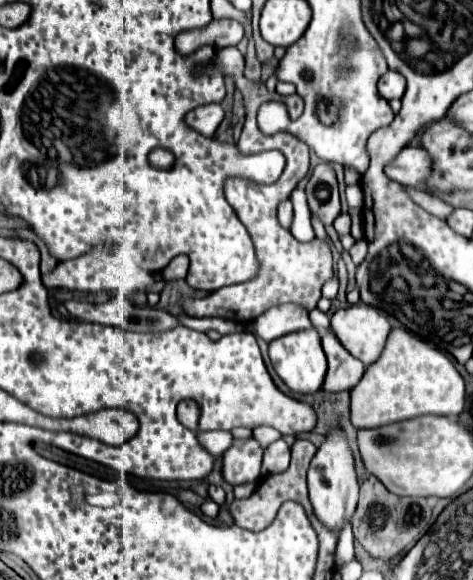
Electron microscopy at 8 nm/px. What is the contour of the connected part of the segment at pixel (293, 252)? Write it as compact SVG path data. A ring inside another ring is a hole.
M234 73L234 79L236 77L240 77L240 81L236 81L236 87L244 97L244 107L246 107L246 123L244 123L238 147L244 153L260 153L266 149L278 149L286 157L286 167L284 167L282 177L272 185L260 185L248 181L248 179L233 177L227 179L224 186L224 194L228 203L236 211L238 219L246 225L252 241L256 243L256 253L260 257L260 273L250 281L222 287L202 299L196 299L196 301L186 299L184 307L190 317L194 317L194 315L196 317L220 317L220 319L230 319L230 321L238 321L238 323L250 323L274 305L298 303L298 305L308 307L308 311L314 309L320 299L322 285L332 277L334 271L332 271L332 251L330 251L328 243L324 243L320 239L314 239L310 243L300 243L292 237L290 231L286 231L278 223L278 217L276 217L276 209L278 209L280 201L286 201L290 197L290 193L294 191L294 187L298 185L298 181L308 173L308 167L310 167L308 165L308 145L290 133L264 135L256 127L256 109L262 103L266 103L270 99L284 99L284 103L288 105L288 111L290 111L290 119L298 119L302 115L304 101L296 93L288 95L288 97L282 97L278 93L268 93L264 83L260 83L260 81L254 83L250 79L244 79L242 73Z

